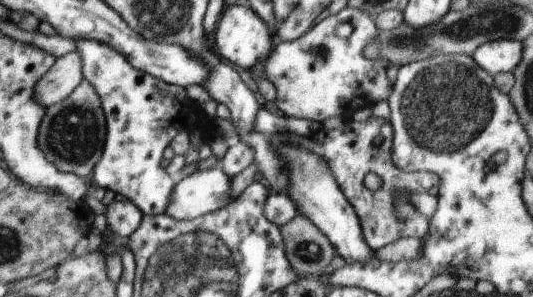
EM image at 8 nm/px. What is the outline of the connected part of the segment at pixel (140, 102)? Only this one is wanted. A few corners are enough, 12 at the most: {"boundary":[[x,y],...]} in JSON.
{"boundary":[[75,39],[106,121],[95,185],[143,214],[165,214],[161,166],[198,115],[204,140],[237,138],[185,88],[123,53]]}

